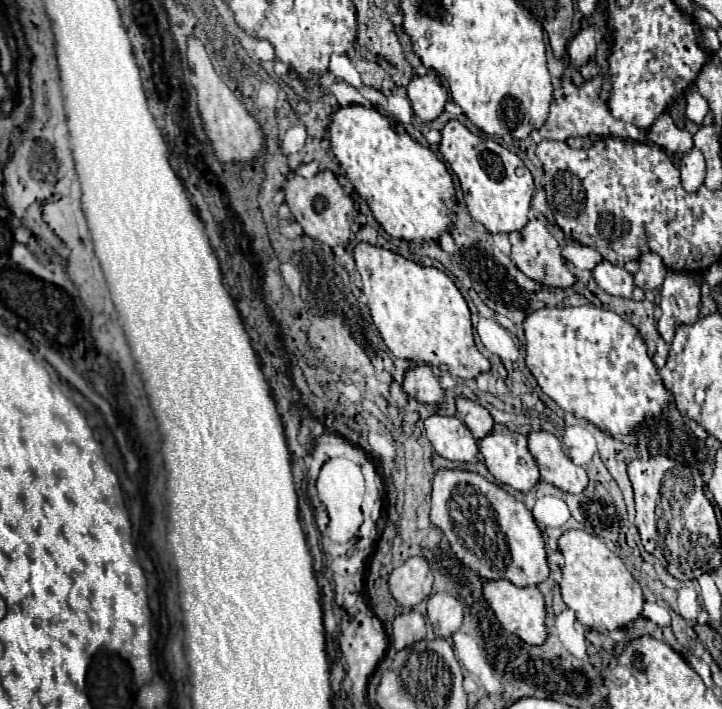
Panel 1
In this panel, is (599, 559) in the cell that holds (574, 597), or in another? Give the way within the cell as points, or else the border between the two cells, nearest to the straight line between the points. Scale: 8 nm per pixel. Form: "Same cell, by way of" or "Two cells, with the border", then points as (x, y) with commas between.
Same cell, by way of (573, 596), (589, 575)

